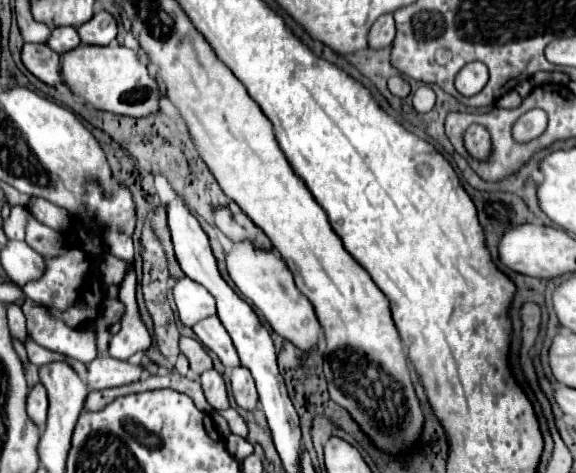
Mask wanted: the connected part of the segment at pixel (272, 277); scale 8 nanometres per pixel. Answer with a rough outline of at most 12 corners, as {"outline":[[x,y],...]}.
{"outline":[[242,240],[228,276],[276,334],[318,344],[314,306],[274,248]]}

